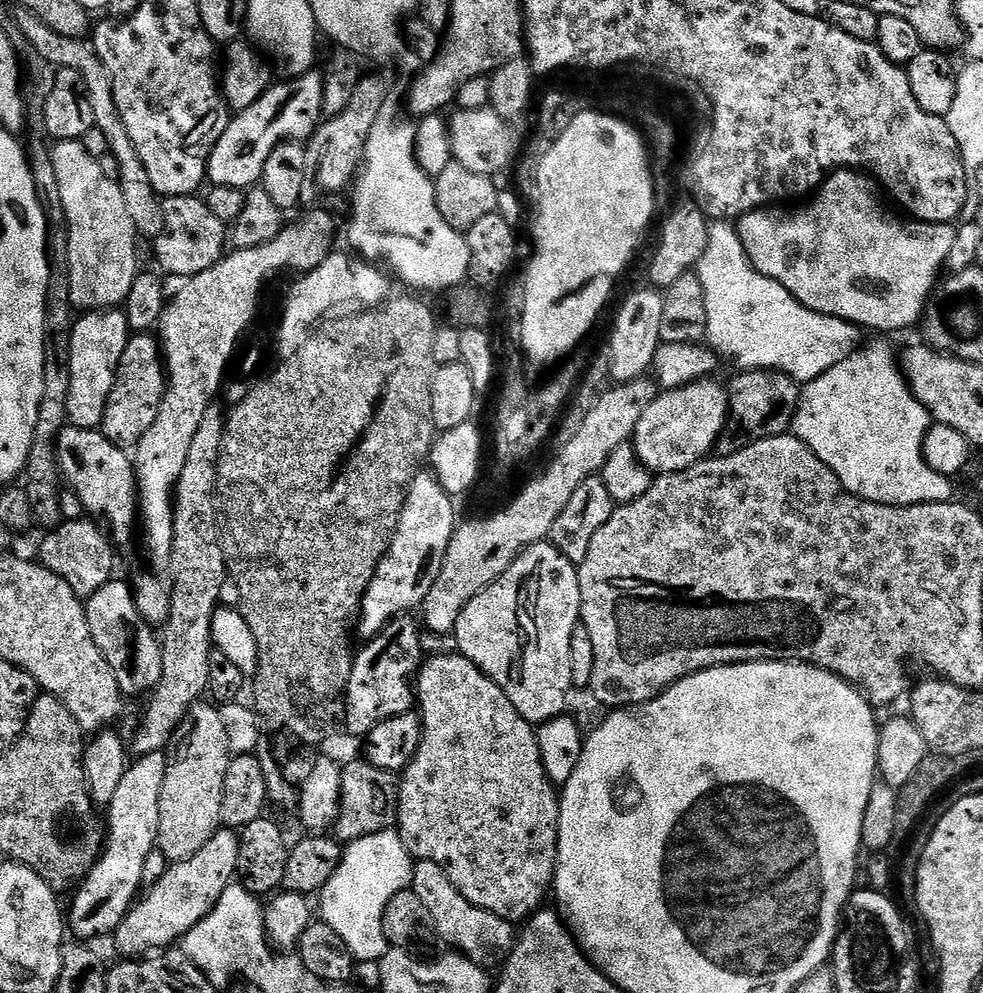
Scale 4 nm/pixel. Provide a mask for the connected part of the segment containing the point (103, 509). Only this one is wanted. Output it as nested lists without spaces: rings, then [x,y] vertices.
[[[68,426],[60,433],[60,439],[56,442],[56,458],[60,463],[61,477],[66,481],[70,491],[80,499],[85,513],[89,517],[103,522],[110,533],[111,539],[117,545],[130,543],[132,540],[132,528],[134,532],[138,524],[138,497],[136,495],[134,464],[129,453],[125,449],[111,444],[105,438],[103,432],[99,430]]]

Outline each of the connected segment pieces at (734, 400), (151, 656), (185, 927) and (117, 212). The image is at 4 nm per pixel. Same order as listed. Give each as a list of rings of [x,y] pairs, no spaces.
[[[744,370],[732,381],[727,381],[728,421],[724,423],[722,434],[716,440],[716,456],[738,454],[767,436],[783,436],[792,427],[796,407],[800,401],[801,385],[785,372],[775,370]]]
[[[113,578],[93,596],[87,597],[86,611],[90,634],[106,662],[110,662],[110,670],[114,670],[118,678],[120,691],[128,698],[151,693],[162,678],[164,651],[160,648],[157,633],[152,633],[155,632],[153,625],[142,618],[133,589],[129,585],[127,588],[119,578]]]
[[[221,826],[198,854],[169,863],[165,873],[150,885],[148,893],[145,891],[133,903],[122,923],[116,927],[114,937],[119,955],[140,958],[157,950],[171,949],[175,940],[176,943],[183,941],[184,935],[206,918],[228,885],[237,879],[239,862],[239,835],[233,829]]]
[[[57,140],[51,145],[50,151],[54,162],[54,175],[58,177],[58,194],[62,194],[62,210],[68,225],[68,281],[70,282],[72,307],[76,310],[107,310],[123,305],[125,298],[130,294],[130,286],[134,286],[134,278],[138,275],[138,267],[136,268],[136,242],[138,242],[138,235],[130,211],[126,208],[126,199],[123,197],[120,185],[113,177],[104,173],[104,168],[99,160],[90,158],[90,154],[86,154],[81,141]]]

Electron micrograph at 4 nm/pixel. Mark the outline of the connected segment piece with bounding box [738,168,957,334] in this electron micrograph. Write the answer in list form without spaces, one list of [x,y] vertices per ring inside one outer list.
[[[841,168],[833,171],[832,175],[820,185],[818,191],[807,201],[805,208],[800,208],[797,212],[792,212],[789,216],[779,216],[776,210],[757,210],[747,212],[738,221],[738,231],[742,238],[742,246],[746,250],[748,260],[760,271],[763,276],[770,277],[774,282],[778,282],[802,306],[806,306],[815,312],[821,312],[834,318],[849,320],[850,323],[859,326],[861,329],[873,328],[873,333],[888,334],[884,332],[900,332],[903,328],[908,328],[911,324],[919,325],[924,315],[924,309],[928,307],[928,301],[941,279],[942,271],[950,254],[950,248],[954,245],[957,229],[952,224],[926,224],[923,222],[908,222],[903,224],[900,220],[895,220],[890,213],[884,209],[884,204],[880,201],[881,193],[874,183],[871,175],[860,170]]]

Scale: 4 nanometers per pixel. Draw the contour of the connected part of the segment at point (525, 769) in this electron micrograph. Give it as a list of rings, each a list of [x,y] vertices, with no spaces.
[[[432,656],[420,665],[420,675],[416,678],[416,694],[418,697],[418,712],[422,717],[420,745],[414,758],[408,763],[399,777],[400,781],[400,815],[398,831],[405,847],[416,860],[434,862],[448,875],[448,881],[474,906],[484,908],[488,912],[498,914],[504,920],[513,922],[527,921],[533,912],[541,907],[544,895],[549,895],[556,875],[556,843],[560,837],[560,797],[546,770],[542,766],[542,758],[536,741],[536,728],[522,719],[518,710],[506,698],[506,694],[490,677],[474,662],[464,656]]]

